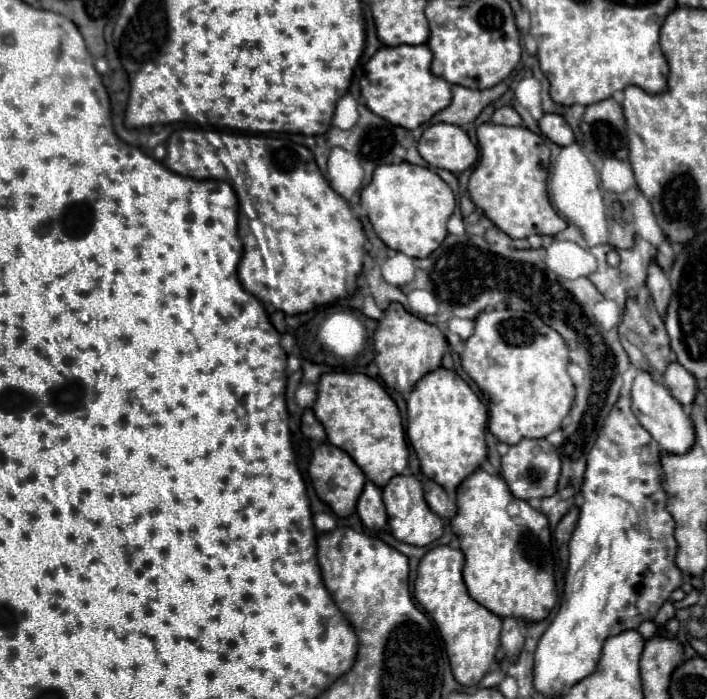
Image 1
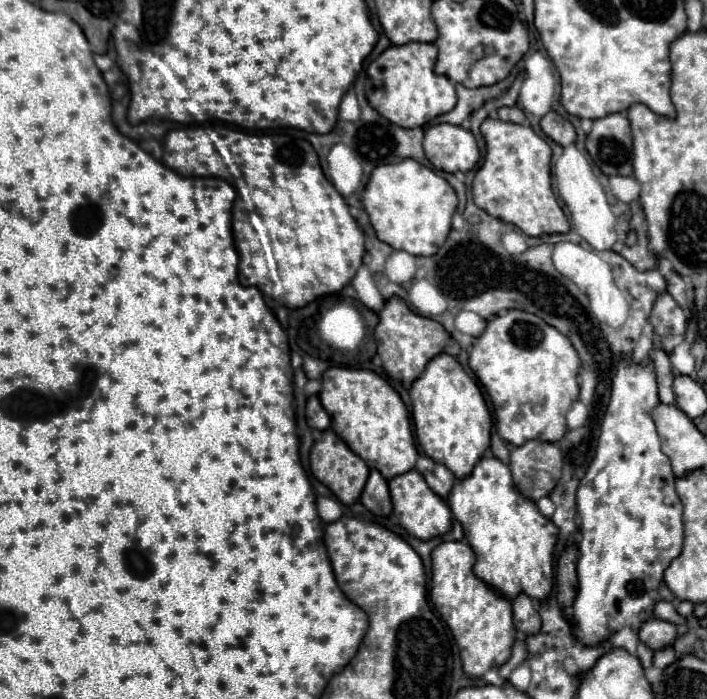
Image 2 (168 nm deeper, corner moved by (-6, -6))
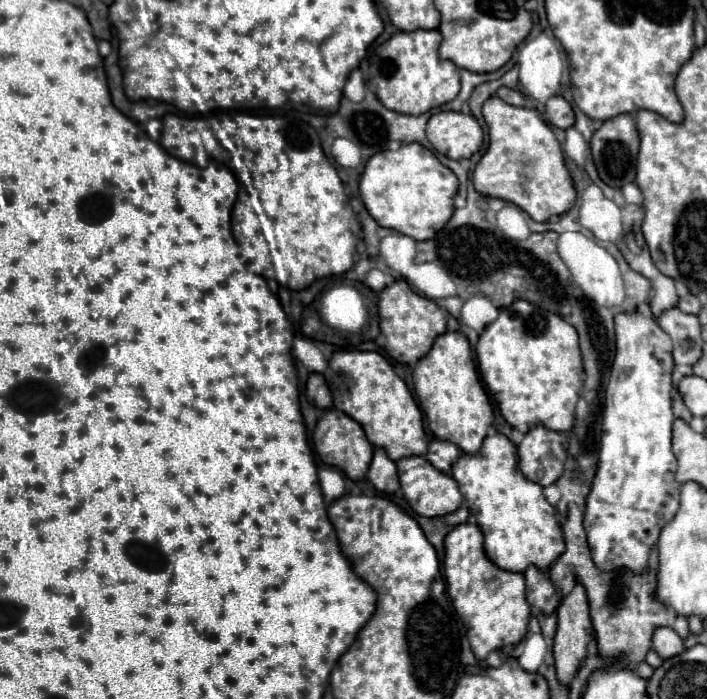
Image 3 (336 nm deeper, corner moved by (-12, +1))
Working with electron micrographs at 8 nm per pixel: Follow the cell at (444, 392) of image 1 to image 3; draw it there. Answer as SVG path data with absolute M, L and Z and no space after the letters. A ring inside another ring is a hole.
M446 331L438 335L432 349L416 361L412 379L416 397L428 419L430 431L438 439L448 439L456 443L460 451L478 451L480 443L488 433L488 427L492 425L494 413L490 399L476 373L468 337L460 331Z

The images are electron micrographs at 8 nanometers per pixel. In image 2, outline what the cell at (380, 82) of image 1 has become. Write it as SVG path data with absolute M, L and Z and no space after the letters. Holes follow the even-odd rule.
M412 42L406 46L390 46L368 66L366 98L374 110L386 120L402 128L418 128L456 106L454 84L446 76L434 72L438 48L434 44Z

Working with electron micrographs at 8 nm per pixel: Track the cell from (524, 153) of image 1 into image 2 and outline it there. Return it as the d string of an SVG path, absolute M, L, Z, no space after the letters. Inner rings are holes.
M486 118L480 126L486 140L486 160L476 172L472 192L478 208L502 222L514 224L528 236L564 234L570 224L556 202L550 184L550 158L552 150L530 126Z

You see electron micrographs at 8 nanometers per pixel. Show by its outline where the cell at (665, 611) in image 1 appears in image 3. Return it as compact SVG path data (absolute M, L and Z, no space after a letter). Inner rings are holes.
M668 627L656 629L654 639L652 639L652 647L660 655L660 659L670 659L672 655L680 655L680 651L684 651L684 643L678 637L678 633Z

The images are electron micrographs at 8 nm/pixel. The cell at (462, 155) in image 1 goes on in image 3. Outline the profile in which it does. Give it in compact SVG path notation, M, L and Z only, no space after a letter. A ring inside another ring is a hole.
M440 111L428 119L426 135L432 147L450 159L472 157L484 141L484 133L474 115Z

